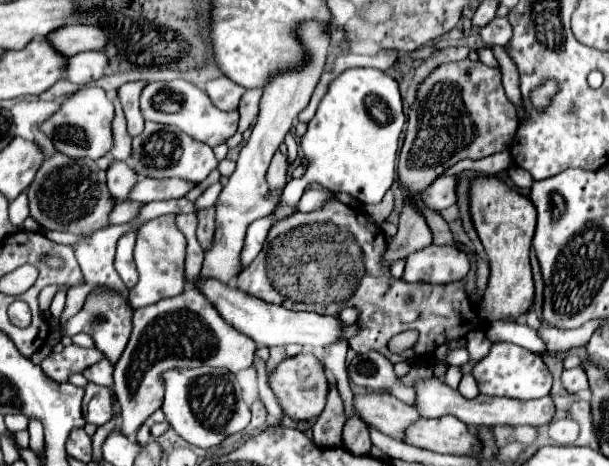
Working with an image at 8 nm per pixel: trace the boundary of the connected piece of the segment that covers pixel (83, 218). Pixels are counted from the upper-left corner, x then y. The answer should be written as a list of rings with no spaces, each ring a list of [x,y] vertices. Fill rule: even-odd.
[[[56,152],[46,158],[28,186],[30,216],[44,230],[70,232],[76,236],[90,236],[108,226],[108,216],[114,208],[114,198],[106,188],[106,172],[102,172],[92,158],[70,158]]]

